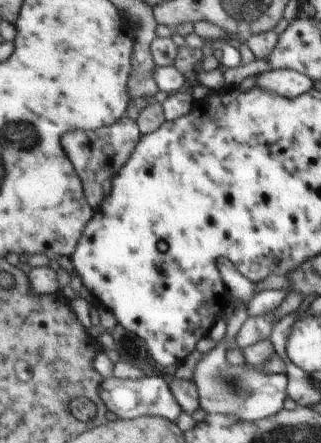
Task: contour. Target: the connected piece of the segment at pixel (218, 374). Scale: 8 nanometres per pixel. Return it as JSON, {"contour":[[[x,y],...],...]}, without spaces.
{"contour":[[[217,343],[217,346],[198,363],[192,381],[199,391],[199,407],[207,414],[226,414],[251,422],[276,414],[283,408],[283,399],[287,395],[285,391],[287,375],[285,373],[264,375],[258,368],[246,370],[241,366],[230,366],[224,359],[224,349],[220,347],[220,343]]]}

